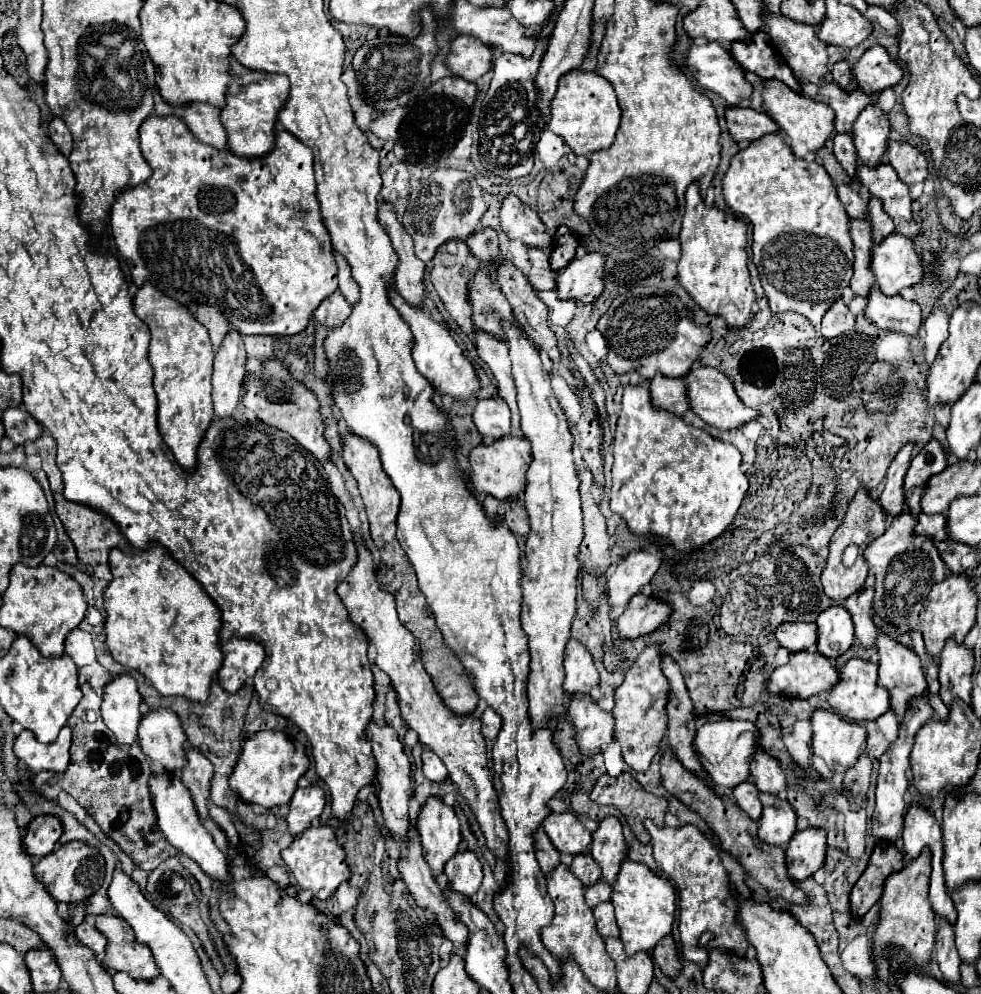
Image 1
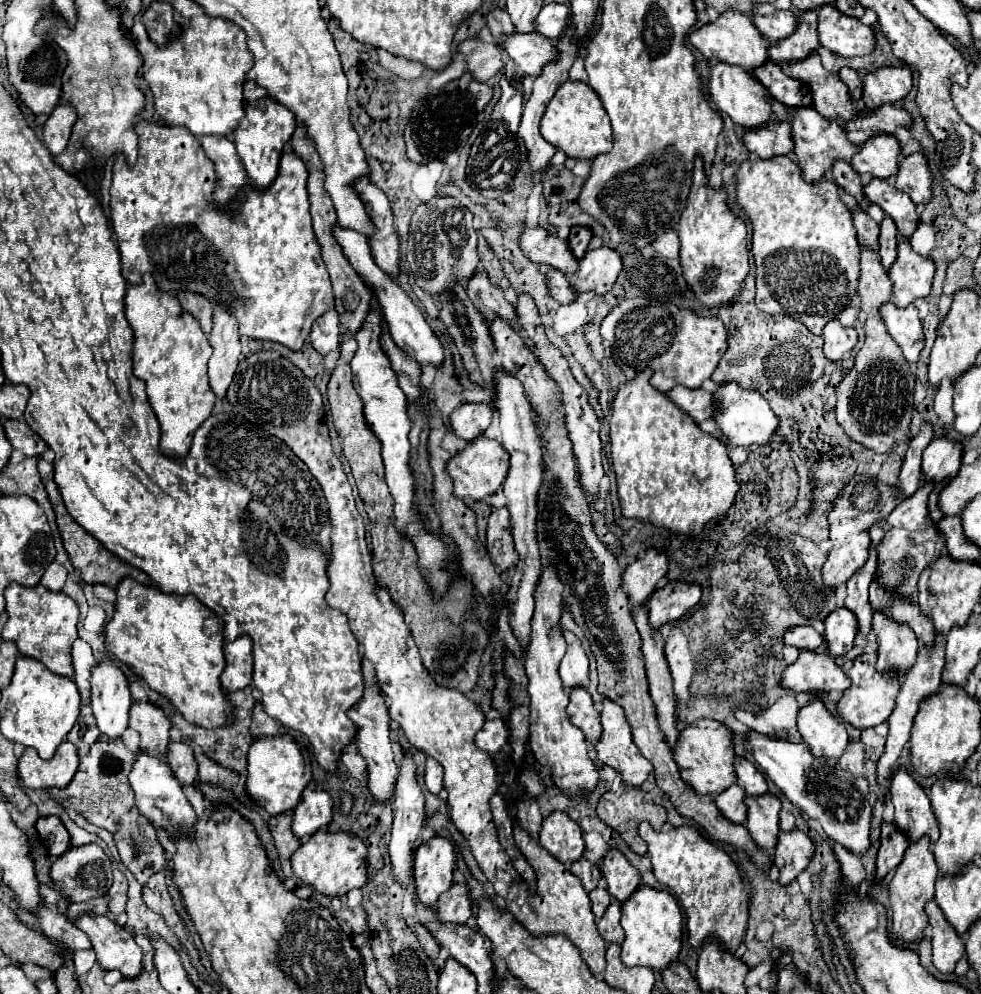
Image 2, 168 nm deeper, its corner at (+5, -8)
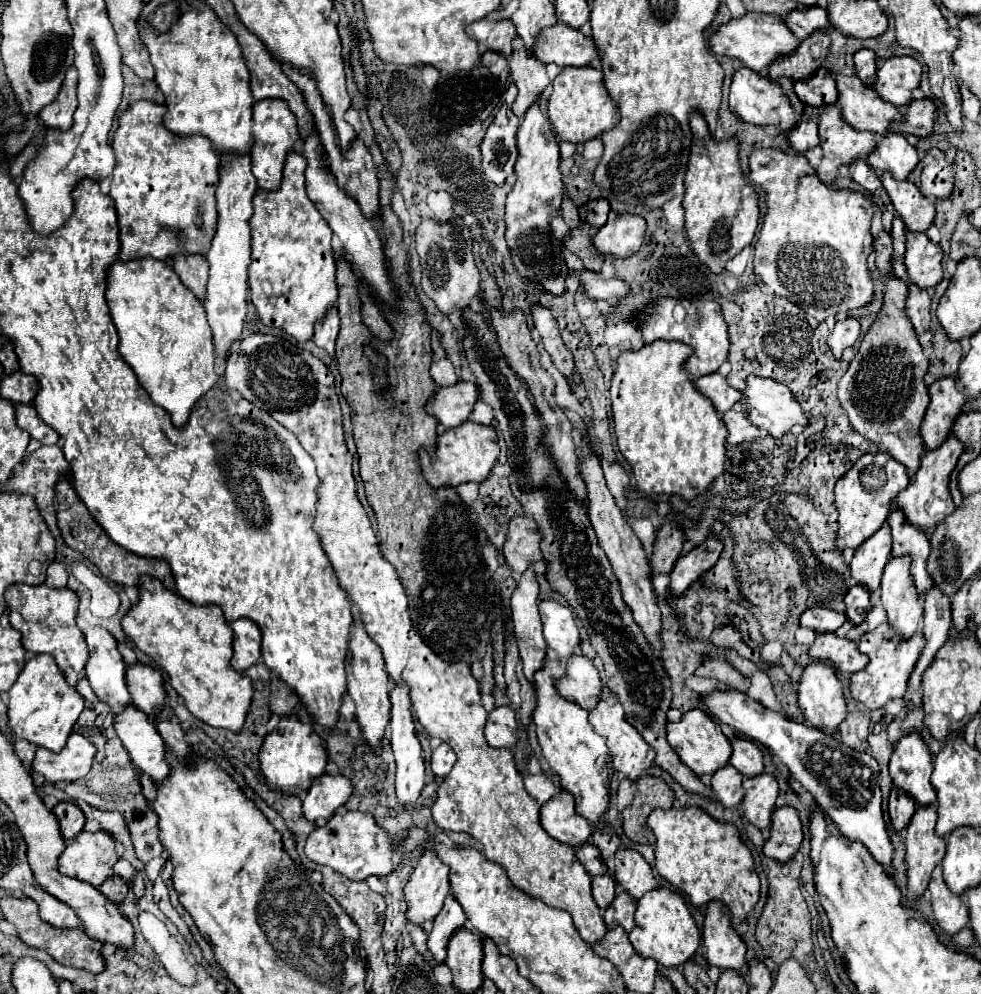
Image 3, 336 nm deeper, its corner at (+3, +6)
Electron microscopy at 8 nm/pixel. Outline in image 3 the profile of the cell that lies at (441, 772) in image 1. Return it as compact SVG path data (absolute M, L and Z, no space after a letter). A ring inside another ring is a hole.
M441 743L431 755L431 769L437 777L447 777L449 771L453 769L455 761L457 761L457 757L455 757L453 749L447 743Z

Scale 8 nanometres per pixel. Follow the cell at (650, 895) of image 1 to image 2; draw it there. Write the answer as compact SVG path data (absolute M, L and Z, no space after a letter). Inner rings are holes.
M649 885L637 887L637 891L633 891L633 895L621 903L621 927L625 931L625 941L621 945L621 961L627 967L645 965L661 971L677 959L681 949L683 915L675 897L667 891L659 891Z

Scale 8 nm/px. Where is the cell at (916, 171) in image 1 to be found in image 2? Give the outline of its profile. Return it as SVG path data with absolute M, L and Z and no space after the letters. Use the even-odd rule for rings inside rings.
M921 151L903 157L897 175L895 175L895 187L899 191L905 191L913 203L923 205L931 197L931 171L927 167L927 159Z

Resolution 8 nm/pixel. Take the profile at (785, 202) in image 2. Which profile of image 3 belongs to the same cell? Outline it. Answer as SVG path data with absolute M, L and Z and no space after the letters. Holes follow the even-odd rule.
M759 149L749 157L751 183L767 191L767 215L753 253L755 275L773 295L787 297L817 321L873 301L867 257L873 251L873 203L863 193L835 191L819 181L803 155Z

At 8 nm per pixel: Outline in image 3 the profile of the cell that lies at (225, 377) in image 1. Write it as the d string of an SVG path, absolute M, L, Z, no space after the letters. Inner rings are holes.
M231 157L231 163L219 167L217 185L217 231L207 253L211 265L211 275L207 283L205 309L209 327L213 331L213 345L217 353L227 353L231 343L239 339L243 329L243 319L247 313L247 269L251 265L251 227L249 219L253 215L253 195L257 193L257 181L251 173L249 157Z

